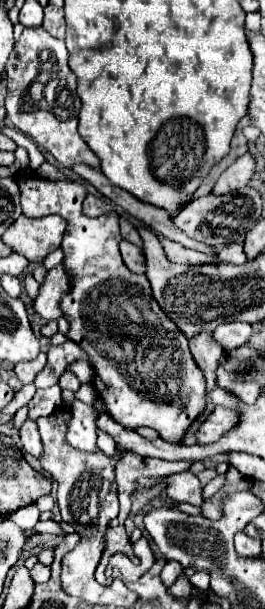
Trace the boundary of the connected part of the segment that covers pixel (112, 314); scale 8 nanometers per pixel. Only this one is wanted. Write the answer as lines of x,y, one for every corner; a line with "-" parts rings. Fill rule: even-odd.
19,173
17,185
21,187
21,209
23,215
61,215
67,221
67,231
61,243
63,251
63,265
71,277
71,289
61,299
63,317
69,321
67,339
75,341
89,359
93,369
93,387
99,399
105,405
105,411
111,415
115,423
123,429
135,431
139,427
151,427
159,433
159,437
167,443
181,443
191,423
205,411
207,403
207,389
205,377
193,355
189,353
189,339
173,321
161,311
157,305
151,285
145,275
131,273
119,253
121,233
119,233
119,217
117,215
101,215
101,217
87,217
83,213
83,199
87,189
83,183
65,177
63,181
49,181
39,177
37,173
-
167,397
173,397
173,403
165,403

